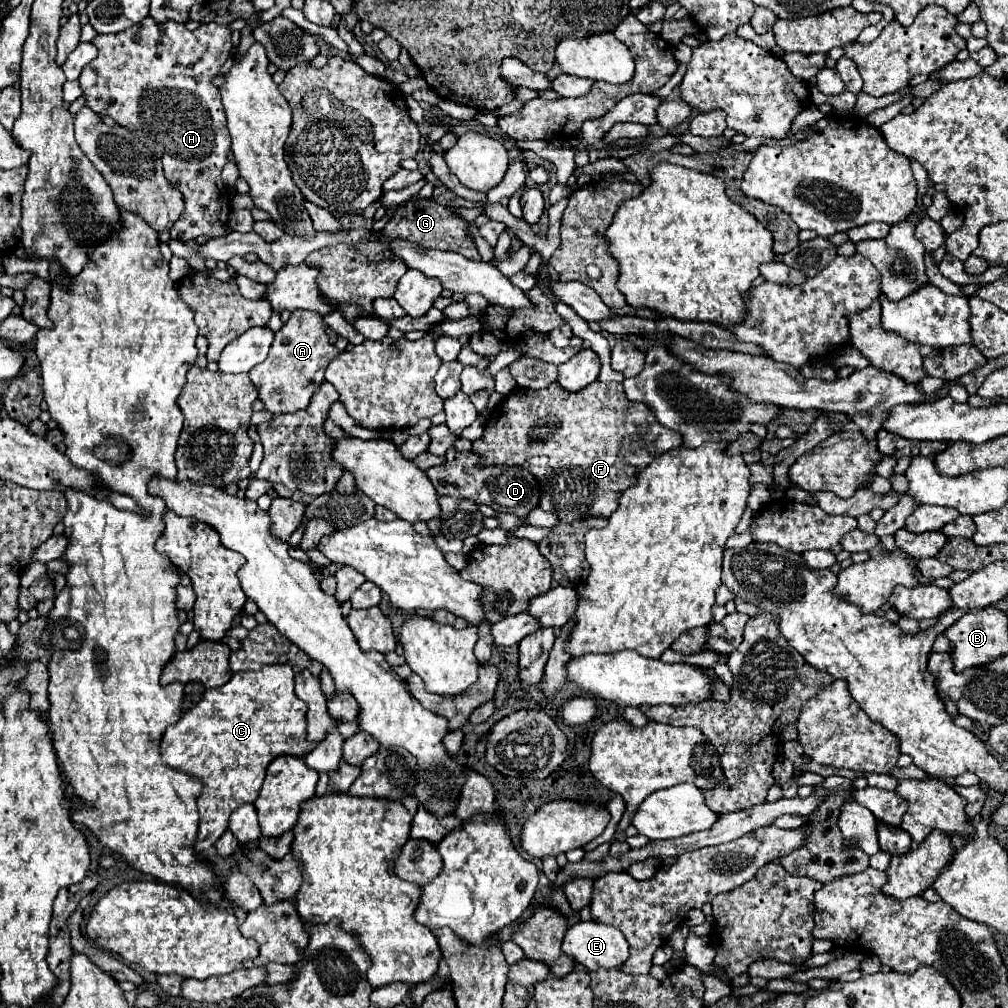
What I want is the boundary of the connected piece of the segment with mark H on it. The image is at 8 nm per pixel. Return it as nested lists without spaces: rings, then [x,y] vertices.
[[[145,17],[141,25],[133,25],[125,33],[97,35],[91,41],[97,47],[97,57],[81,71],[79,85],[83,89],[85,105],[99,115],[109,115],[121,127],[137,135],[153,155],[163,161],[167,181],[185,197],[185,213],[169,229],[173,239],[189,241],[197,237],[225,237],[229,229],[229,191],[221,179],[221,171],[227,163],[231,147],[229,131],[225,129],[225,111],[221,105],[221,93],[213,85],[213,77],[225,63],[231,47],[231,31],[225,25],[207,23],[195,31],[189,31],[183,23],[157,23],[153,17]]]

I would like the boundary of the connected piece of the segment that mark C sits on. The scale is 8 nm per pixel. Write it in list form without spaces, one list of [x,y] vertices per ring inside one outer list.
[[[267,665],[263,671],[245,671],[233,673],[233,677],[215,689],[207,689],[203,699],[187,711],[177,723],[169,725],[161,739],[161,757],[165,765],[187,773],[203,783],[203,793],[197,797],[201,821],[195,841],[197,853],[207,853],[213,849],[217,839],[227,831],[229,817],[235,809],[245,803],[255,803],[259,797],[265,769],[277,755],[295,755],[303,757],[313,749],[313,743],[305,739],[305,713],[307,705],[293,691],[293,669],[291,665]]]

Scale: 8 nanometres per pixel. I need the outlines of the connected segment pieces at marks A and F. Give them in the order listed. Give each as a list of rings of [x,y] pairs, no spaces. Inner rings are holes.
[[[295,309],[291,317],[283,323],[283,327],[275,333],[275,341],[271,345],[269,357],[255,365],[249,373],[251,381],[257,385],[259,399],[265,403],[265,409],[271,413],[295,413],[305,409],[317,389],[323,383],[323,373],[341,351],[329,341],[327,325],[319,313],[309,313]]]
[[[593,381],[577,393],[569,393],[557,383],[551,383],[539,391],[511,391],[505,401],[495,411],[491,411],[483,437],[473,441],[473,451],[481,457],[481,467],[517,465],[533,473],[533,477],[537,477],[537,485],[541,485],[539,507],[543,511],[555,513],[559,521],[573,523],[583,521],[585,517],[611,517],[611,513],[617,509],[617,495],[633,485],[633,475],[637,469],[645,467],[653,455],[679,445],[681,435],[657,423],[655,413],[645,403],[627,401],[621,383]]]

